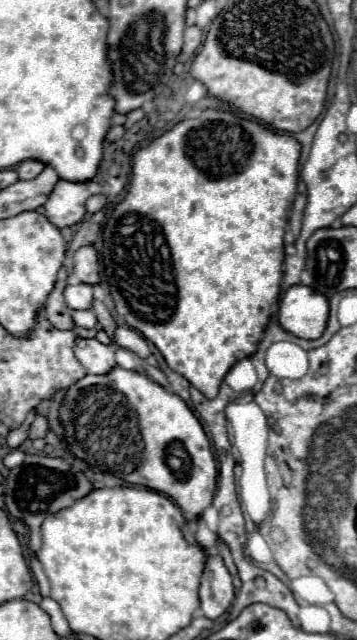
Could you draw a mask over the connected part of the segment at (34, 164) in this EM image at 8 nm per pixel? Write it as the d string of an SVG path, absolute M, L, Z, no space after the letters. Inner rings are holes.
M27 159L23 163L19 163L17 167L17 173L19 173L19 179L33 179L37 177L41 171L43 171L43 163L41 161L35 161L35 159Z

